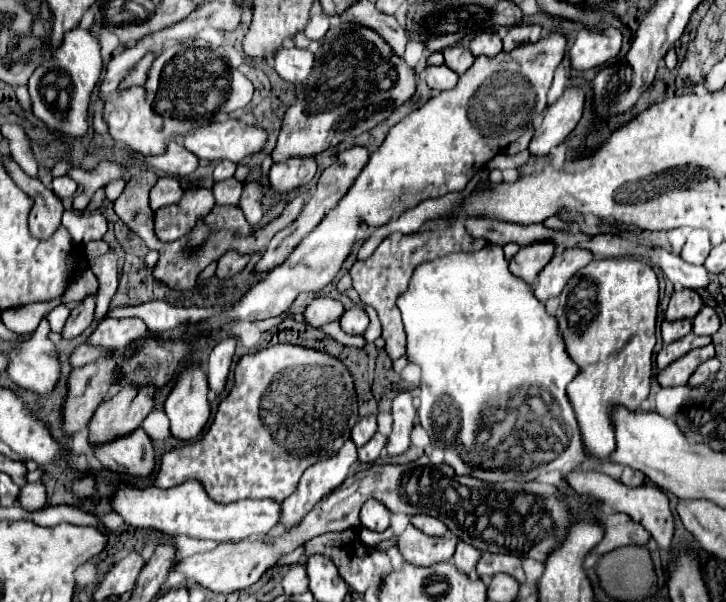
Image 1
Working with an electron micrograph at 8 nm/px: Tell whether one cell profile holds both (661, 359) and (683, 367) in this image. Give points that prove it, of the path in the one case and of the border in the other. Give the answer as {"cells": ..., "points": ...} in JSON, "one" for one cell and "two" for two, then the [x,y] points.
{"cells":"two","points":[[660,370],[664,370],[664,368],[668,367],[668,364],[685,356],[694,348],[701,348],[712,343]]}

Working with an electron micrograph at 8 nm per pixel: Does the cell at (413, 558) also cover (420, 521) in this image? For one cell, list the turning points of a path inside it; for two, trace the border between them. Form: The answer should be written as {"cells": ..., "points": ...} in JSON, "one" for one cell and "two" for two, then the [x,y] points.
{"cells":"two","points":[[410,524],[430,536],[440,537],[448,534]]}

